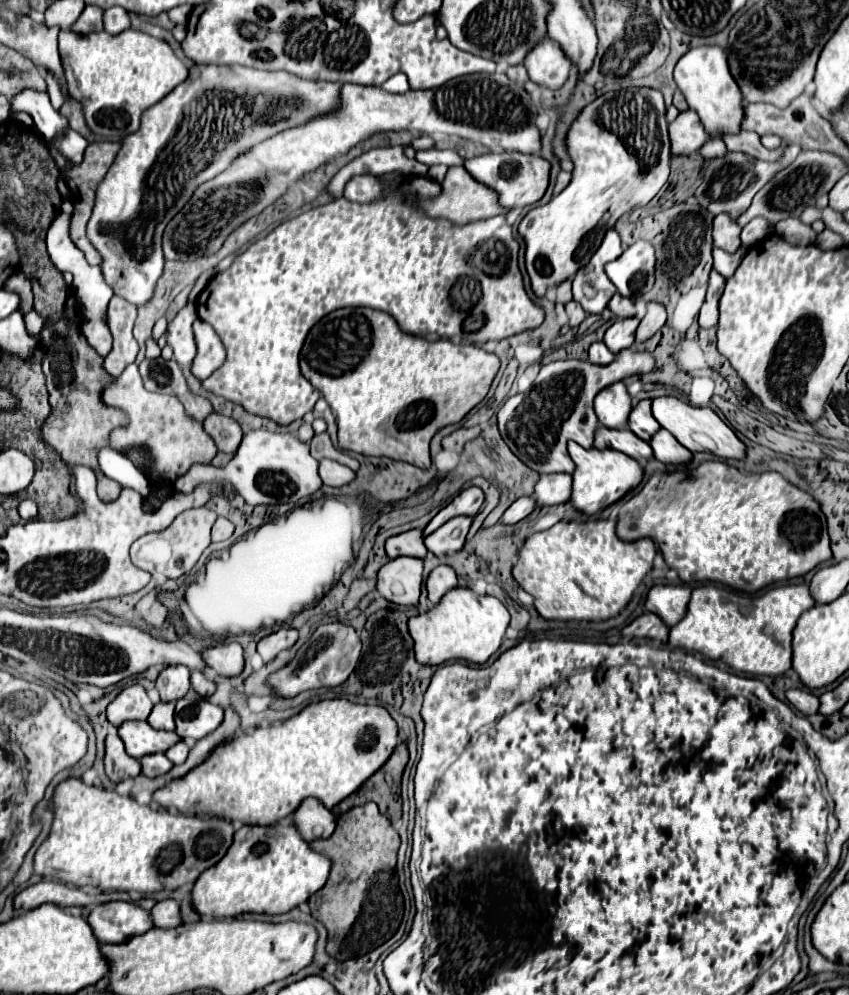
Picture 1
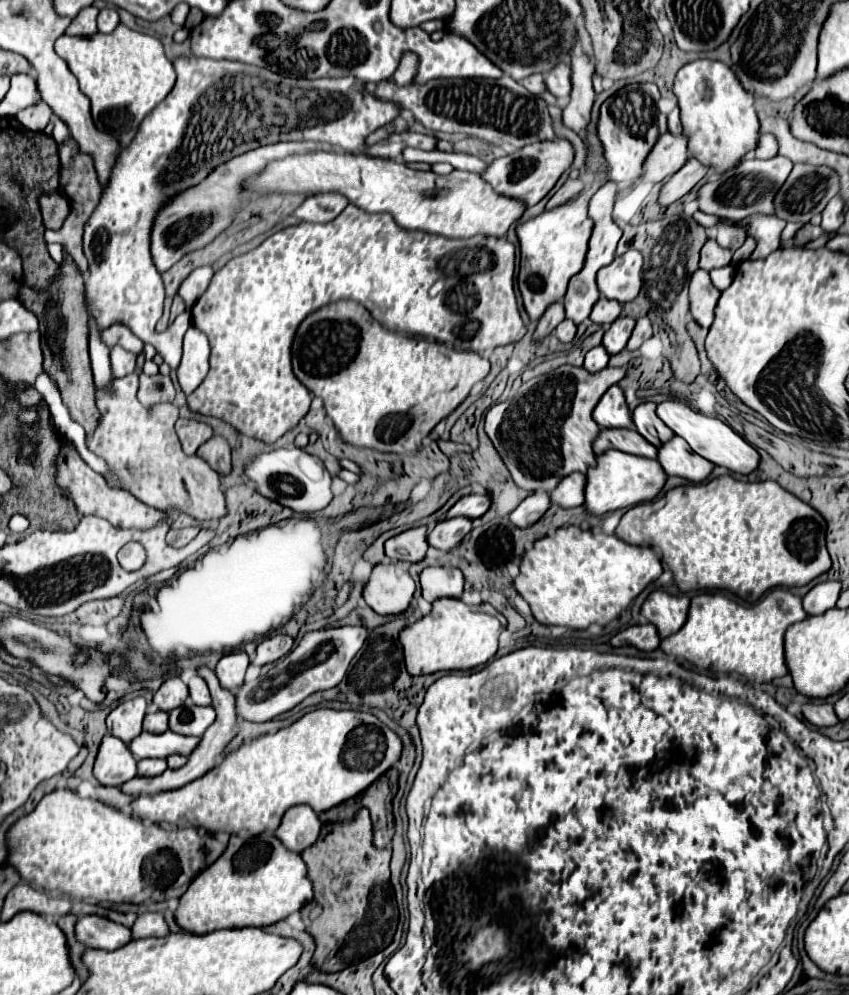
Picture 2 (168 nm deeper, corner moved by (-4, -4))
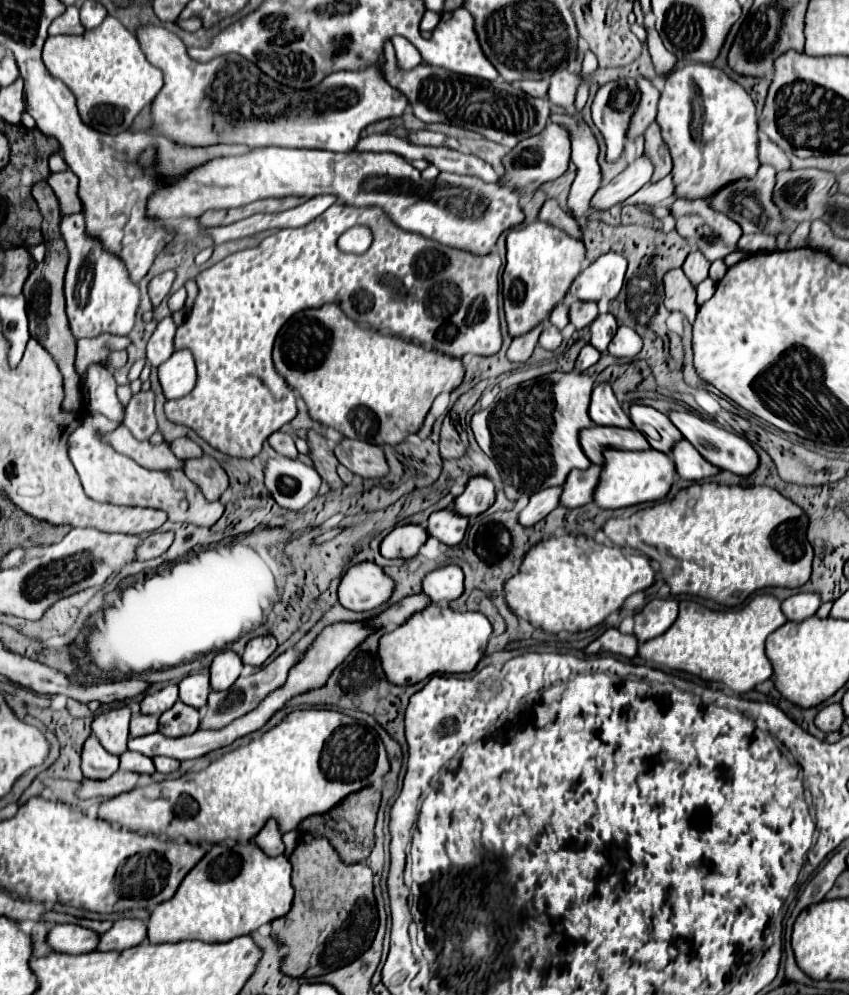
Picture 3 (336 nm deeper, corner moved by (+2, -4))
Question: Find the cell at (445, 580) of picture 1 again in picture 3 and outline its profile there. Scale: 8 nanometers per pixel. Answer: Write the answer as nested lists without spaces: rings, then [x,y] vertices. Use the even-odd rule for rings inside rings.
[[[448,565],[436,569],[424,577],[422,589],[430,595],[430,599],[438,605],[446,605],[458,599],[464,591],[464,573],[458,565]]]

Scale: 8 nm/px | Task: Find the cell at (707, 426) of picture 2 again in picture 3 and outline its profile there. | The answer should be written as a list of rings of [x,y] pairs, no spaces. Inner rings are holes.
[[[672,411],[672,413],[668,413],[668,417],[680,429],[684,439],[688,439],[702,453],[702,457],[710,459],[716,467],[726,469],[734,475],[744,475],[744,477],[756,471],[756,467],[760,463],[760,457],[758,457],[756,449],[744,437],[740,437],[736,433],[730,433],[730,431],[726,431],[726,429],[690,413],[690,411]]]

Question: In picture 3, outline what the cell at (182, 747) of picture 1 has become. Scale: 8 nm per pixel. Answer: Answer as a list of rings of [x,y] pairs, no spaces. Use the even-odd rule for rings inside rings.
[[[154,757],[152,761],[154,761],[154,765],[156,765],[156,771],[158,771],[158,773],[164,773],[164,775],[176,771],[178,765],[180,765],[180,761],[176,761],[176,759],[172,759],[172,757]]]

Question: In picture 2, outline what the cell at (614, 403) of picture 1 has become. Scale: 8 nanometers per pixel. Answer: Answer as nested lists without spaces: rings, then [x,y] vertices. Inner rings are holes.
[[[612,385],[600,399],[600,403],[594,409],[594,421],[600,427],[612,429],[612,427],[624,427],[624,429],[636,429],[634,421],[630,417],[624,393],[618,385]]]

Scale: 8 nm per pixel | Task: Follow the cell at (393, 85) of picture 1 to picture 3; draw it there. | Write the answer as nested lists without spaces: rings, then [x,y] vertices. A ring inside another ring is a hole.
[[[394,37],[392,43],[394,43],[394,49],[396,49],[398,65],[402,69],[412,69],[412,67],[416,67],[422,61],[418,49],[406,37]]]

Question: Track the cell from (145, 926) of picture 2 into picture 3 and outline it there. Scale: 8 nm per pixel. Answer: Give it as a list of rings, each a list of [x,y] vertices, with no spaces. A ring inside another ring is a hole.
[[[120,919],[100,935],[96,951],[124,951],[146,939],[146,923],[138,919]]]

